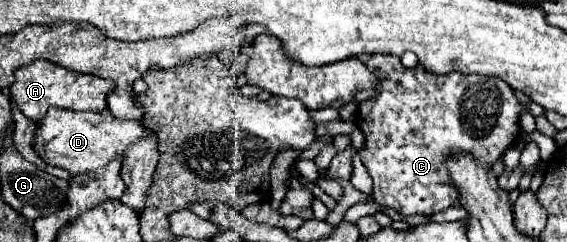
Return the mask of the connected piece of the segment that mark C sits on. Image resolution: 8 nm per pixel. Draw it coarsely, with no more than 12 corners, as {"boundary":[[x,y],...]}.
{"boundary":[[375,54],[359,104],[373,198],[435,214],[447,162],[495,164],[521,104],[491,76]]}

